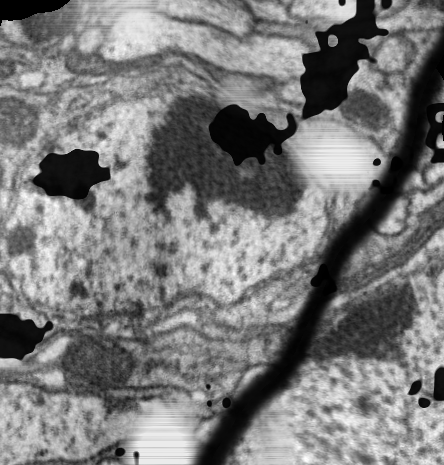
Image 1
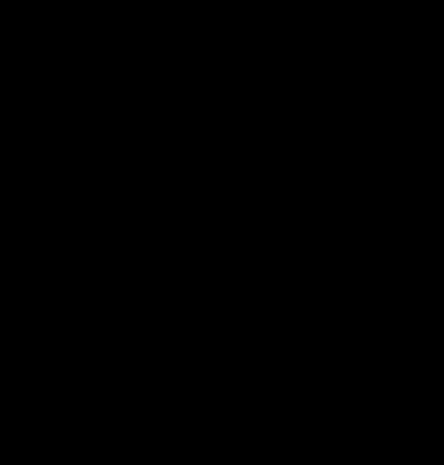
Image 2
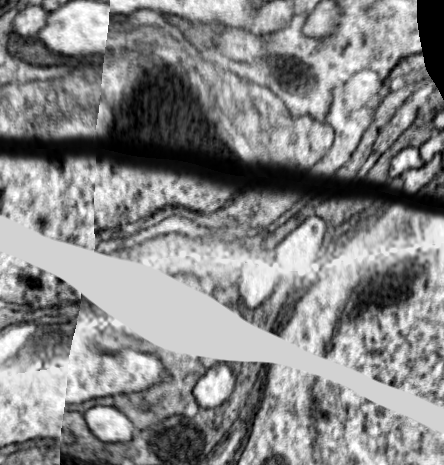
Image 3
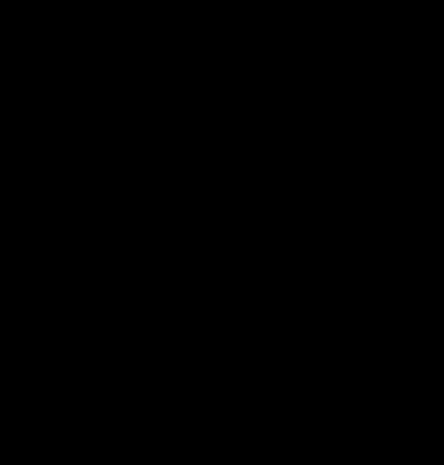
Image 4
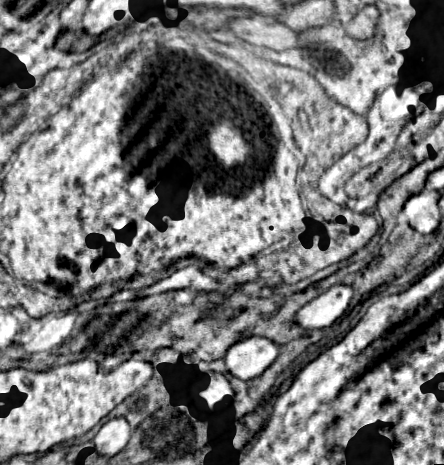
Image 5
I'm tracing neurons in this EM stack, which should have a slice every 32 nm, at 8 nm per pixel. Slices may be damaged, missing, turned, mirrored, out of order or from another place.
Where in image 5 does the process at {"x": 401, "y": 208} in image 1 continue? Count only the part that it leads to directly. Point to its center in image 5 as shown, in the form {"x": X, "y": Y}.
{"x": 424, "y": 213}

